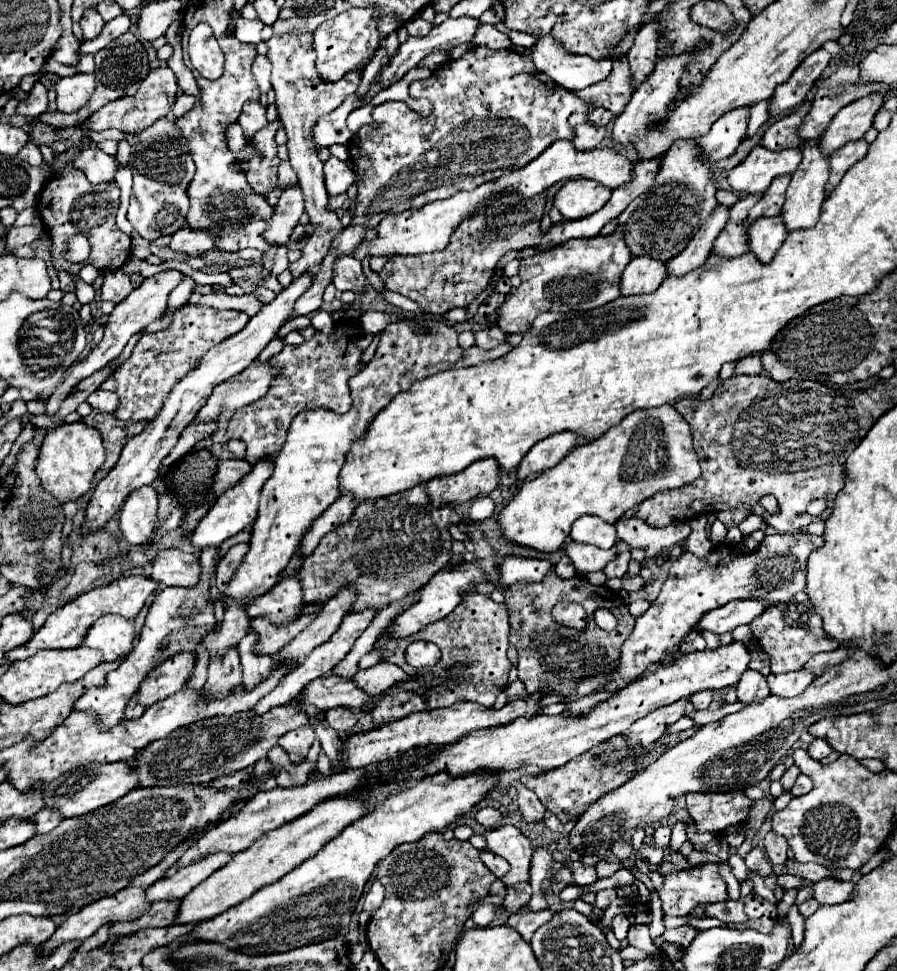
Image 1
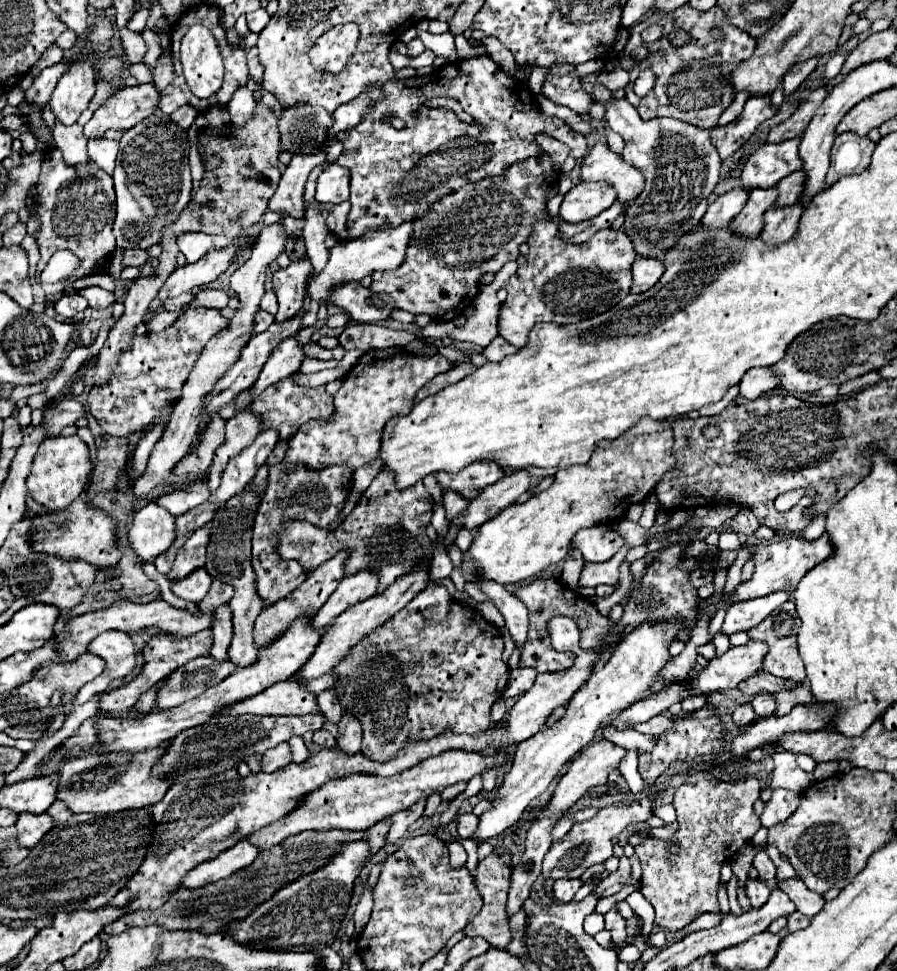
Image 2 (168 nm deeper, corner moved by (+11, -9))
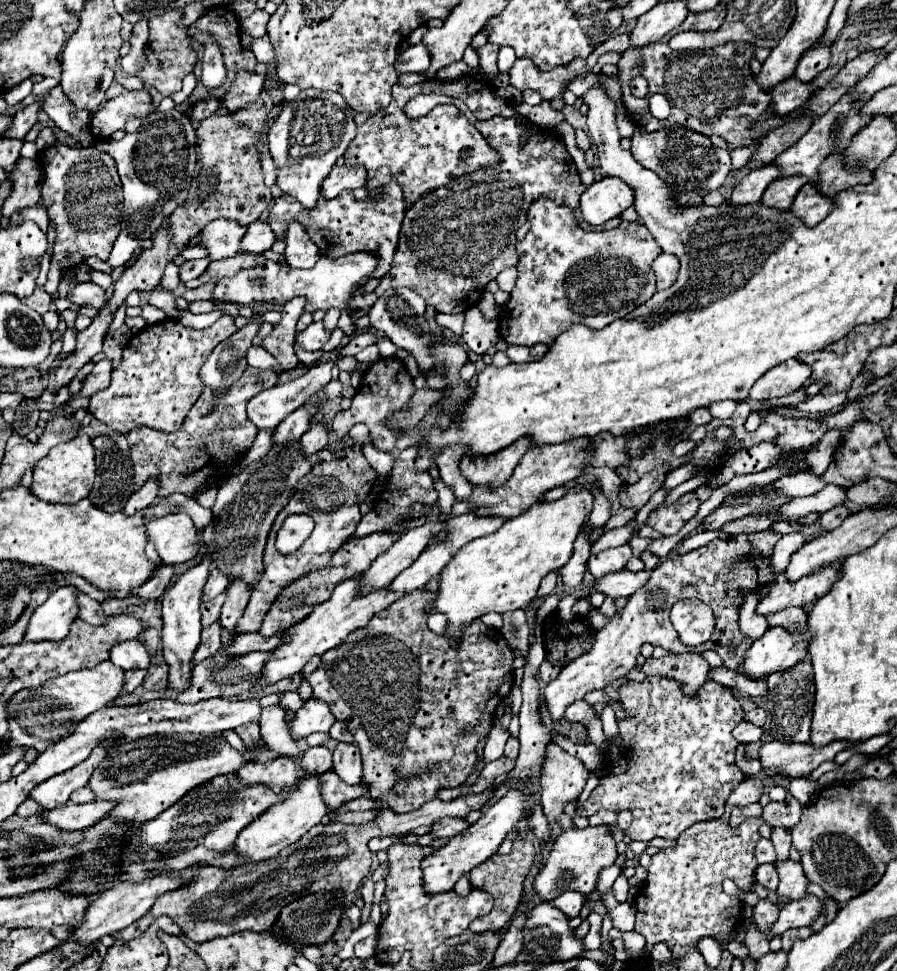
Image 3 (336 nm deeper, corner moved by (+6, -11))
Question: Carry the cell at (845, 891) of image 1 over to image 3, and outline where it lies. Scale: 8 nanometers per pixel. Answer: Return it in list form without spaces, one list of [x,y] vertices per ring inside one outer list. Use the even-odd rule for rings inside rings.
[[[778,860],[774,862],[776,872],[780,876],[780,884],[778,884],[778,894],[780,896],[790,896],[792,900],[798,900],[806,894],[806,886],[808,886],[808,878],[802,870],[800,862],[794,860]]]

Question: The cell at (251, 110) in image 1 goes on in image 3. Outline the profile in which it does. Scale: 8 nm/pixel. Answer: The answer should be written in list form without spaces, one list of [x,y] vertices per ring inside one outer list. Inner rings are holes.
[[[246,70],[238,72],[234,82],[230,84],[230,90],[222,98],[222,104],[232,112],[232,110],[242,108],[242,104],[254,102],[262,90],[264,80],[266,78],[262,74],[256,74],[256,72],[246,72]]]

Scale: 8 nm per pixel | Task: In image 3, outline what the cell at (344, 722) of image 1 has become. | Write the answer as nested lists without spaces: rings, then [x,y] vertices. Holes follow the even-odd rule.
[[[314,746],[308,748],[302,758],[300,758],[300,768],[304,770],[304,774],[324,774],[328,770],[332,770],[332,754],[328,748],[324,746]]]

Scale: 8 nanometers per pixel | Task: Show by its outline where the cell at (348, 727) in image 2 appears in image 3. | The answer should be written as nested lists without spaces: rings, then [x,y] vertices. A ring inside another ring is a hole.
[[[338,744],[334,750],[334,766],[332,770],[340,776],[346,784],[360,784],[362,782],[362,760],[360,750],[354,744]]]

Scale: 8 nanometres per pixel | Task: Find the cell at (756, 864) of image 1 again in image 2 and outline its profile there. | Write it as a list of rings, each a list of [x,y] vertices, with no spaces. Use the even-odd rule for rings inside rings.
[[[751,876],[745,882],[745,892],[747,892],[753,908],[763,906],[765,904],[765,898],[769,898],[769,894],[771,894],[771,890],[767,888],[765,882],[761,882],[759,878],[751,878]]]

